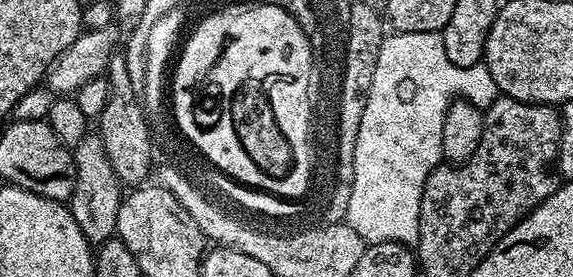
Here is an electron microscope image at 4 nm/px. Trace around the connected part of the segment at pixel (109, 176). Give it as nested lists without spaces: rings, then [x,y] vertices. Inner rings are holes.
[[[100,133],[86,134],[83,141],[72,147],[71,153],[75,164],[75,188],[73,195],[67,199],[69,211],[75,216],[75,224],[79,224],[83,236],[89,243],[106,242],[117,232],[123,184],[117,179],[115,168],[111,168],[111,160],[107,158]]]

